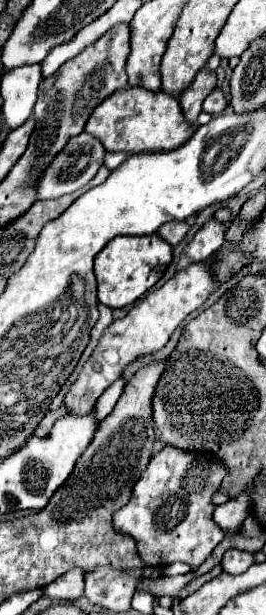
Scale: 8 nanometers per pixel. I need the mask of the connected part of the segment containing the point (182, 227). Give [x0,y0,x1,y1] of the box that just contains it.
[156,220,188,246]

